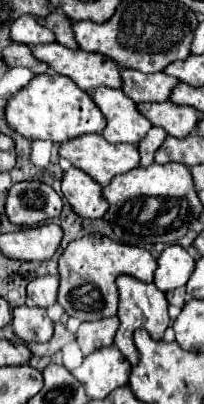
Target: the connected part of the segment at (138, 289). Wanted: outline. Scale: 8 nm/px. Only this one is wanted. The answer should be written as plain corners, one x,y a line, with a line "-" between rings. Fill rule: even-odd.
118,276
117,288
119,292
119,307
117,316
121,320
121,326
115,334
115,346
123,352
123,356
135,366
137,364
137,348
133,346
133,332
137,328
145,328
151,338
155,340
161,340
163,338
163,332
165,328
169,326
169,316
167,316
167,300
165,300
165,294
161,290
157,290
155,284
145,284
145,282
139,282
137,278
133,276

